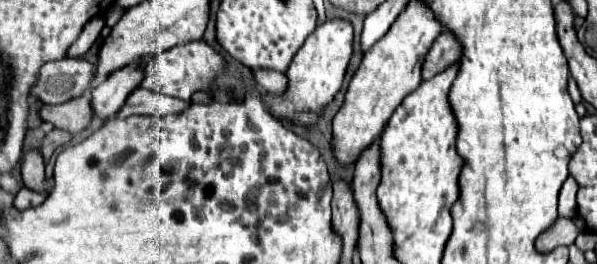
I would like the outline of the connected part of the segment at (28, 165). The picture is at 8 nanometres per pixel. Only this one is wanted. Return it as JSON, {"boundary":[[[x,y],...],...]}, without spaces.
{"boundary":[[[29,150],[23,156],[23,182],[31,190],[45,190],[45,174],[43,174],[43,156],[39,150]]]}

